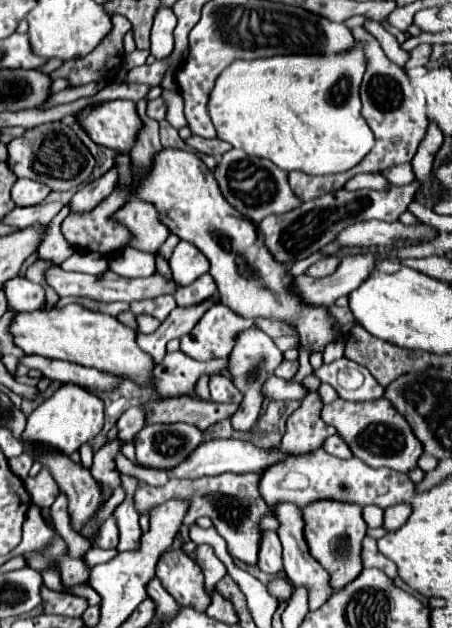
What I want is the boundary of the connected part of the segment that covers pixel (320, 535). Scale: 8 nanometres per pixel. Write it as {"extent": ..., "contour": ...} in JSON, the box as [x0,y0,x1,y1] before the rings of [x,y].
{"extent":[302,501,366,591],"contour":[[[316,501],[306,507],[302,507],[304,513],[304,537],[310,547],[310,555],[328,571],[330,575],[330,587],[334,591],[342,589],[358,573],[362,567],[362,537],[366,535],[366,523],[362,519],[362,507],[350,505],[350,503],[338,503],[338,501]]]}

